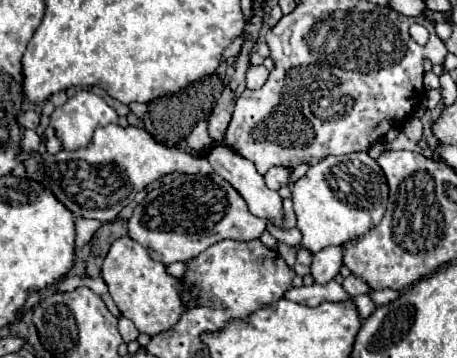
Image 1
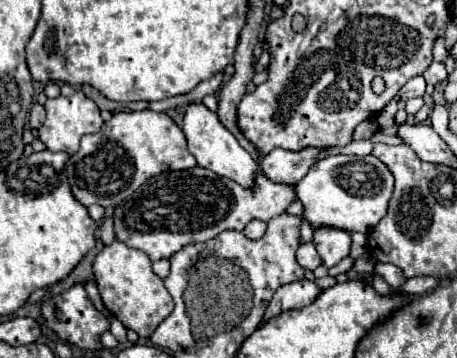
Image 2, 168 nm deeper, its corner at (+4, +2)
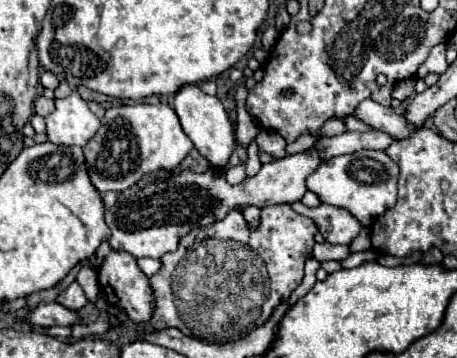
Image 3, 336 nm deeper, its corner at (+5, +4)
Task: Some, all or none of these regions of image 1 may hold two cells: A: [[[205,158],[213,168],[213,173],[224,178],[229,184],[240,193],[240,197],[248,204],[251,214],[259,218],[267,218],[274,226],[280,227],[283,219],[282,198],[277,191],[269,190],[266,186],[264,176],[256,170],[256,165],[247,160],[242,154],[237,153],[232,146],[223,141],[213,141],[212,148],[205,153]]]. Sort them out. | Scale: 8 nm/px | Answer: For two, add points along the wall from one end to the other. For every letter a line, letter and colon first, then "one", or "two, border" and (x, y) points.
A: one

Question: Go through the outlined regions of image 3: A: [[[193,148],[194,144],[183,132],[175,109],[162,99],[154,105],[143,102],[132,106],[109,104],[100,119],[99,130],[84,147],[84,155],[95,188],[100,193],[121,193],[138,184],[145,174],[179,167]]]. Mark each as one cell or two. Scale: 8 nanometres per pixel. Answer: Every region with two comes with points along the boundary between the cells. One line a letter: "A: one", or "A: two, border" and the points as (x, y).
A: one

